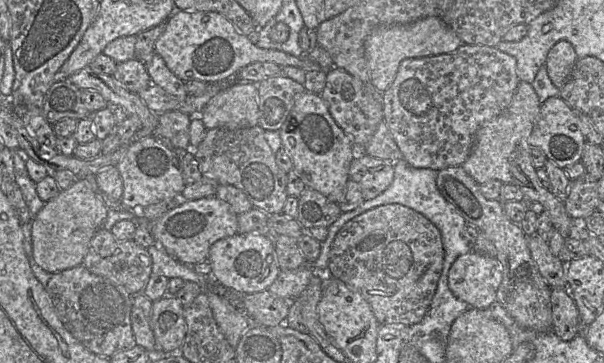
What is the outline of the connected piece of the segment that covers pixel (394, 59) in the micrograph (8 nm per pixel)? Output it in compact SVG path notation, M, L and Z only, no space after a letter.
M429 16L405 25L378 27L365 41L365 59L370 80L381 93L393 83L400 63L406 58L435 56L455 51L462 41L440 18Z

